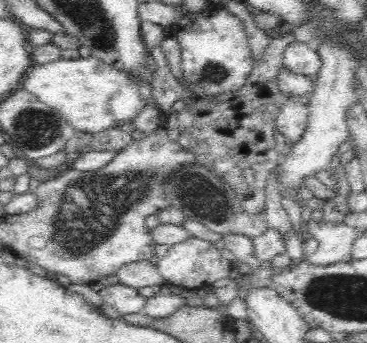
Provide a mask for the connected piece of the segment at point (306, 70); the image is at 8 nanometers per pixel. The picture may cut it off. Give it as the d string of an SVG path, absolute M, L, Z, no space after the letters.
M291 41L289 46L283 50L281 58L282 66L285 69L311 80L317 78L321 61L319 53L310 43Z

